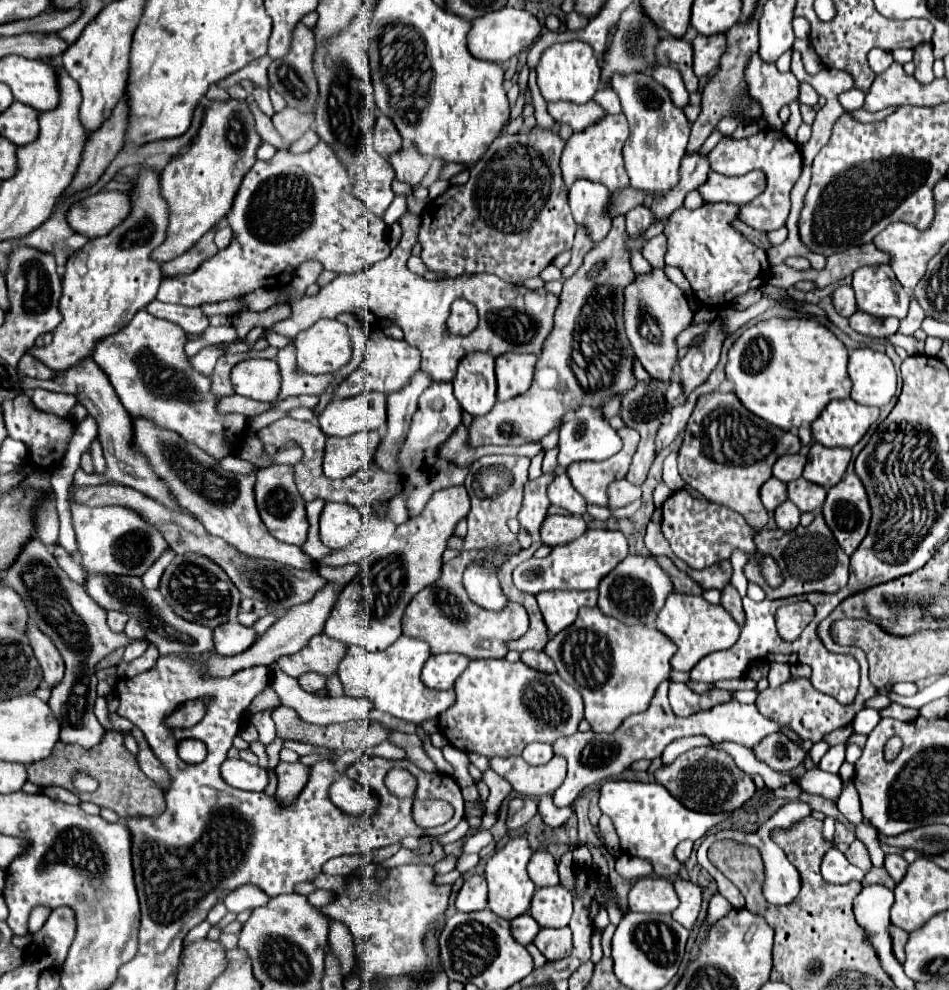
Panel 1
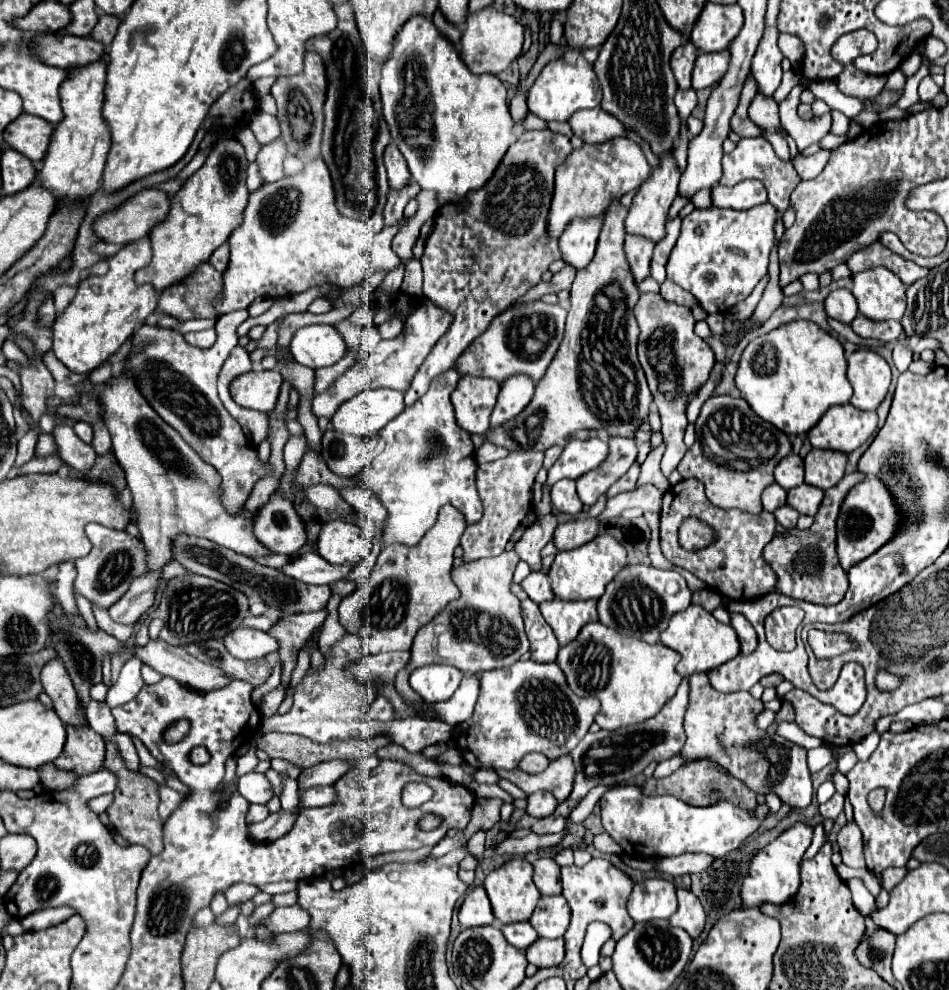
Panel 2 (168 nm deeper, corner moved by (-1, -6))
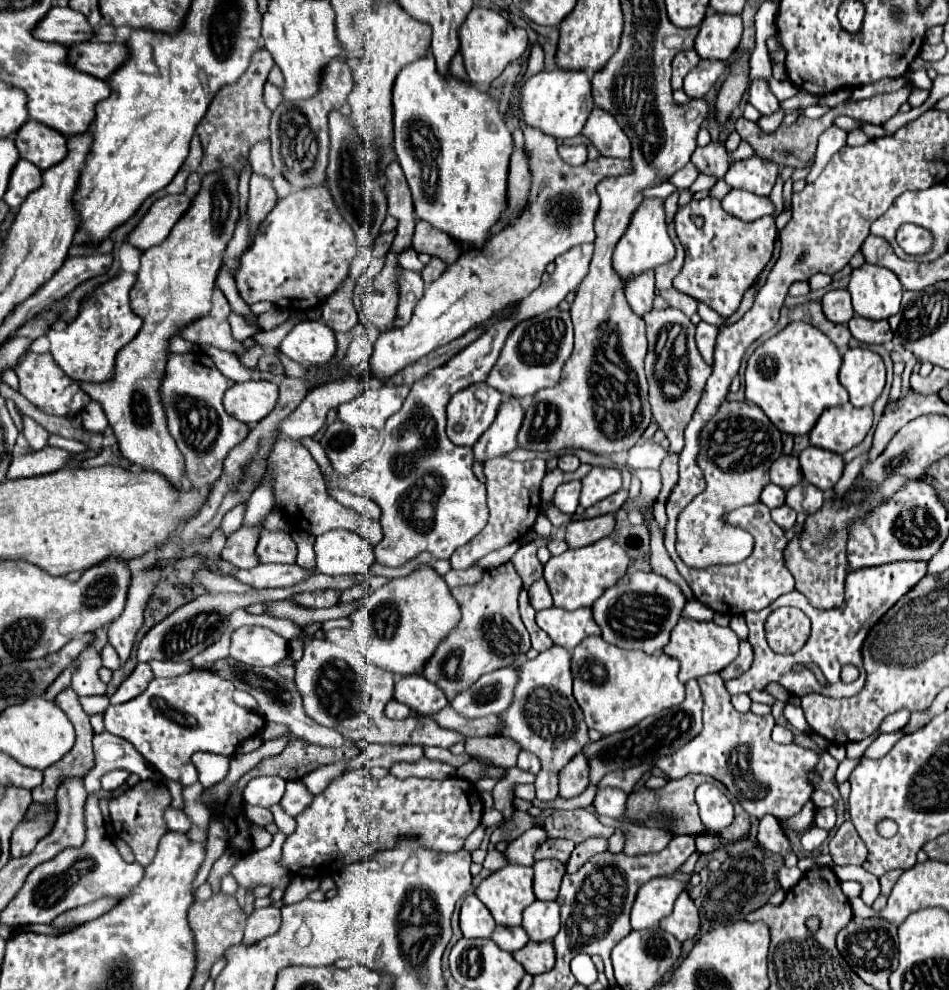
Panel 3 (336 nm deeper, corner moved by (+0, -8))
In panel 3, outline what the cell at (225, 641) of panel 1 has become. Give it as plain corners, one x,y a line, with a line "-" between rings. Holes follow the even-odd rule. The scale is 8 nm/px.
243,626
231,634
231,658
249,666
275,666
287,656
287,640
261,626

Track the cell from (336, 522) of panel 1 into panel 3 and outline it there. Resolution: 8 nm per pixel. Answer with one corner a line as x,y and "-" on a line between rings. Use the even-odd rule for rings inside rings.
331,530
315,540
317,570
323,574
367,574
375,562
373,546
349,530

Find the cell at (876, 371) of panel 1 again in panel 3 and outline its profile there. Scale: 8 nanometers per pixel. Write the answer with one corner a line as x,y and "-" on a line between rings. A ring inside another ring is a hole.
851,348
843,356
839,382
849,392
853,406
871,406
885,386
883,358
869,348

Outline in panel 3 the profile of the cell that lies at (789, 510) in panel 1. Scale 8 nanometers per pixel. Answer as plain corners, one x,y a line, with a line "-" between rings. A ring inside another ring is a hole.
785,504
771,510
771,518
773,518
783,530
787,530
787,528
791,528
791,526
795,524
795,516
797,516
797,512
791,510
791,508
785,506

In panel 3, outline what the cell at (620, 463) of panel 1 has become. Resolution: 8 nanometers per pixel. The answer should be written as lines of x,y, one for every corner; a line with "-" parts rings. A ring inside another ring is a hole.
595,466
581,480
581,484
583,484
583,488
581,488
579,502
581,502
583,508
589,508
595,502
607,498
609,494
613,494
613,492
617,492
621,488
621,470

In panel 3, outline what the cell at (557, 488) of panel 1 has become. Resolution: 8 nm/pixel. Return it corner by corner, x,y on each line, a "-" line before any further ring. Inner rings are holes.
571,480
565,482
561,486
557,486
555,496
553,496
553,504
567,514
575,514
577,506
579,506
579,490
581,490
581,482
579,480

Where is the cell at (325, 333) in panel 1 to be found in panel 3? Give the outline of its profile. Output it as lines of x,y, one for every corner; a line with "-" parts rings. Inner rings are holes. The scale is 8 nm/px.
305,320
283,338
279,350
303,366
325,366
335,356
337,340
321,320

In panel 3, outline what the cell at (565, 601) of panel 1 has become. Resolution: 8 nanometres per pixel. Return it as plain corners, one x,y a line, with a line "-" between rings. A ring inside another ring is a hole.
551,606
547,610
537,612
537,624
549,634
553,644
565,650
573,650
585,636
601,634
599,626
593,620
591,608
563,610

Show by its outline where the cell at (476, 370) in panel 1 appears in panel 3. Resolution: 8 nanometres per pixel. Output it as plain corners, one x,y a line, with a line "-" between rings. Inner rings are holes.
485,382
459,390
447,404
447,436
457,446
473,446
491,426
501,404
501,392

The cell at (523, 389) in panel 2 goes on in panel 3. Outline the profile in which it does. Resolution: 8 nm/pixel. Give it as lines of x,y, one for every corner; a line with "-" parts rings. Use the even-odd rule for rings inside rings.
507,398
497,416
495,422
487,428
487,434
479,438
479,442
473,446
475,460
489,460
495,456
503,456
509,450
517,448
515,436
519,432
519,426
523,422
523,406
517,398

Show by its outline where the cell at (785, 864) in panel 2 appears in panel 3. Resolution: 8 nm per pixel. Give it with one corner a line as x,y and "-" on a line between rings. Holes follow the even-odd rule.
781,866
779,870
777,870
777,882
779,882
779,886
783,888
783,890
791,890
799,880
801,880
801,876
803,876
803,872
799,870
799,868
787,868
787,866

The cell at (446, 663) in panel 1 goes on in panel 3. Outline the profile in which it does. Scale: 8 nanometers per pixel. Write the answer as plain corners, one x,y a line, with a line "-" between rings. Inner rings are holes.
411,674
411,676
397,678
393,698
403,702
405,706
409,706
411,710
415,710
423,716
435,714
449,704
443,690
439,690
439,686
431,684
421,674

